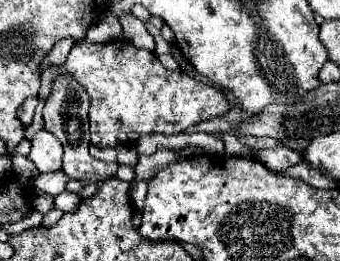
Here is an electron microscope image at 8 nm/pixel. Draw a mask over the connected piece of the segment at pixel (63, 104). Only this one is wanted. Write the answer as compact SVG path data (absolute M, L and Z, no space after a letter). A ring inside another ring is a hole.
M65 76L65 80L57 80L57 88L53 88L53 96L49 96L49 100L45 102L45 108L43 108L45 130L49 130L61 142L61 146L65 150L63 172L69 178L81 180L85 186L113 178L117 168L119 168L117 162L101 162L101 160L93 160L89 156L89 144L91 142L89 142L87 110L89 110L89 98L85 96L85 90L75 80L69 80L69 76Z

